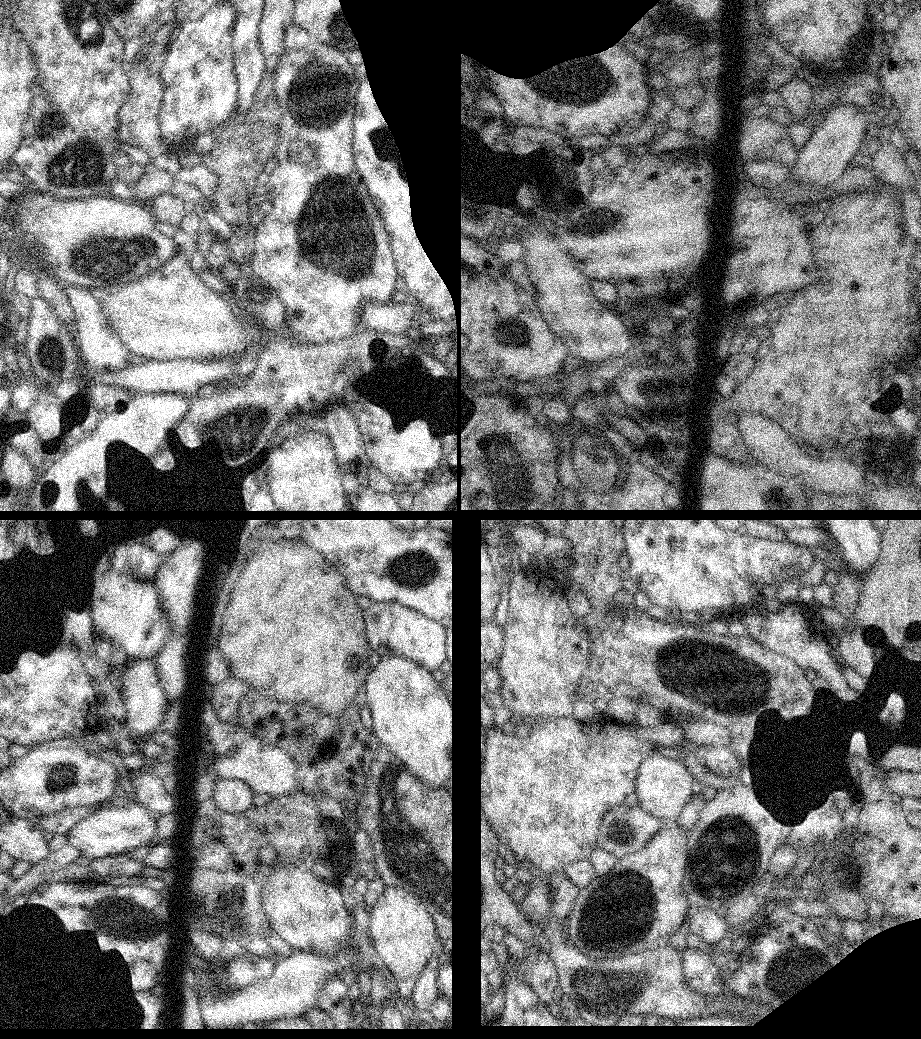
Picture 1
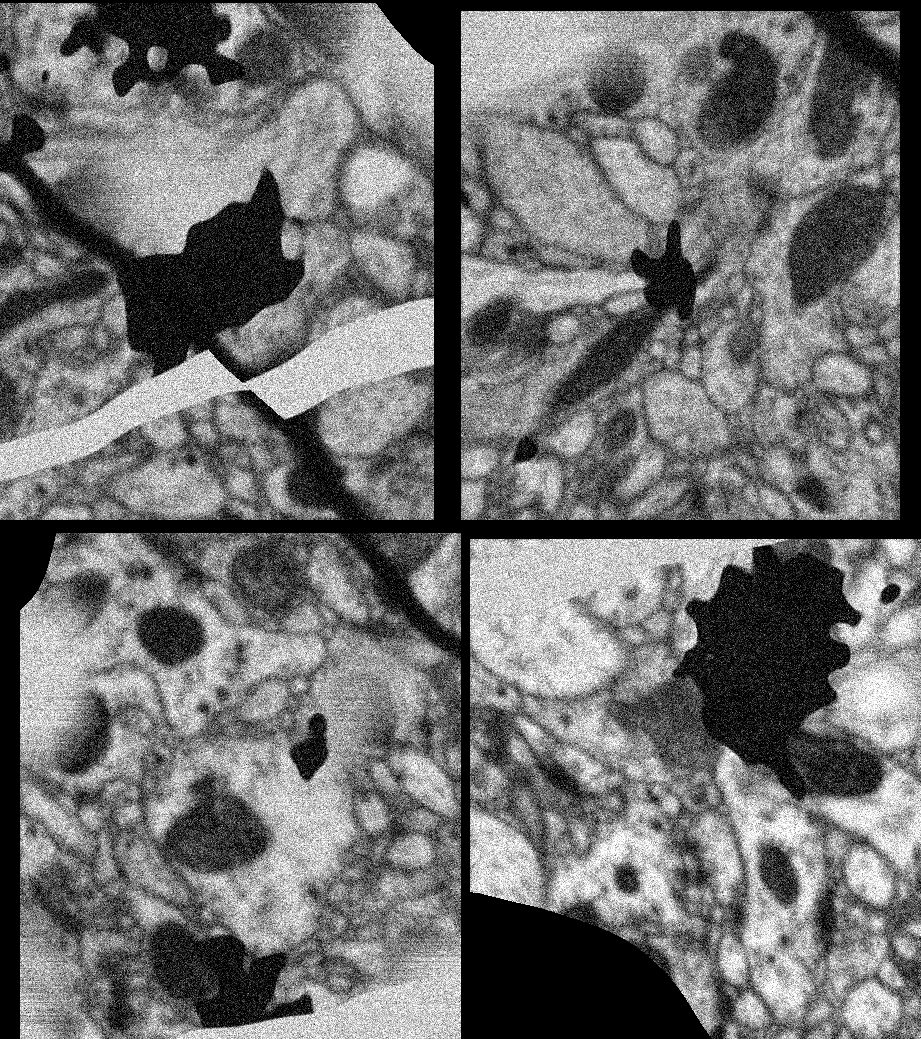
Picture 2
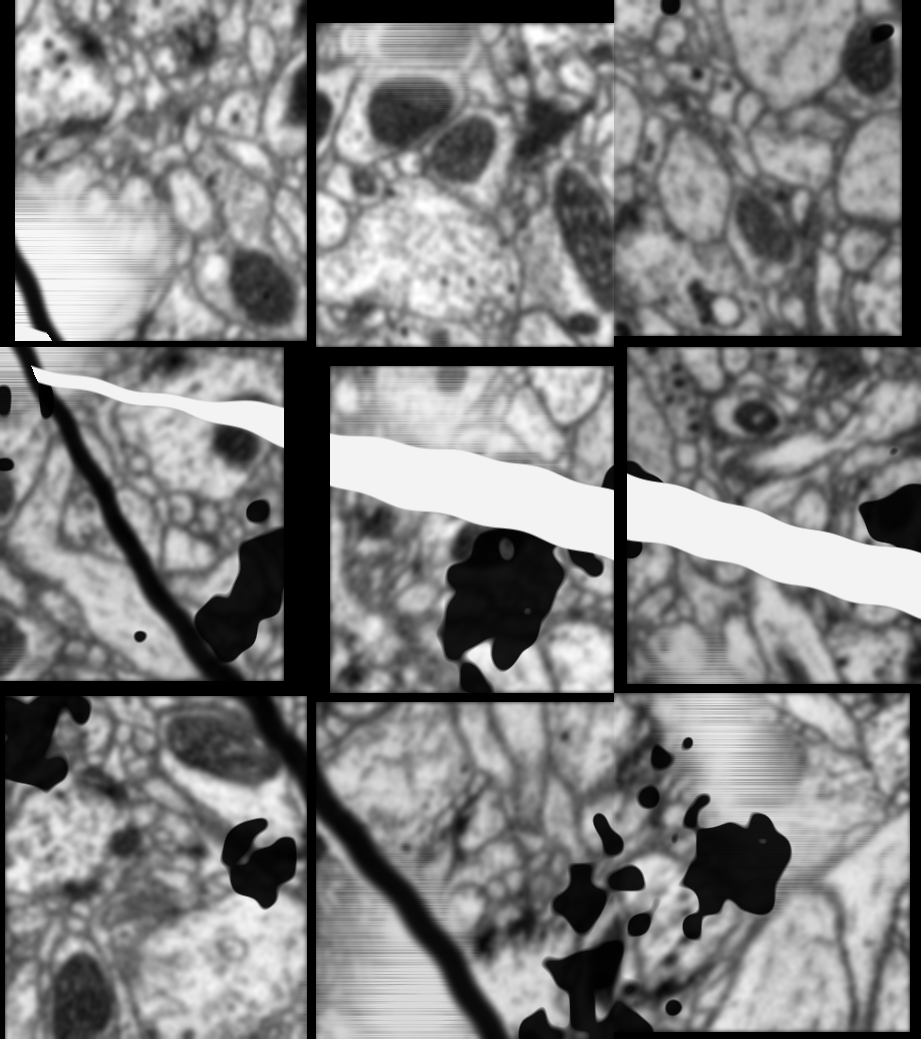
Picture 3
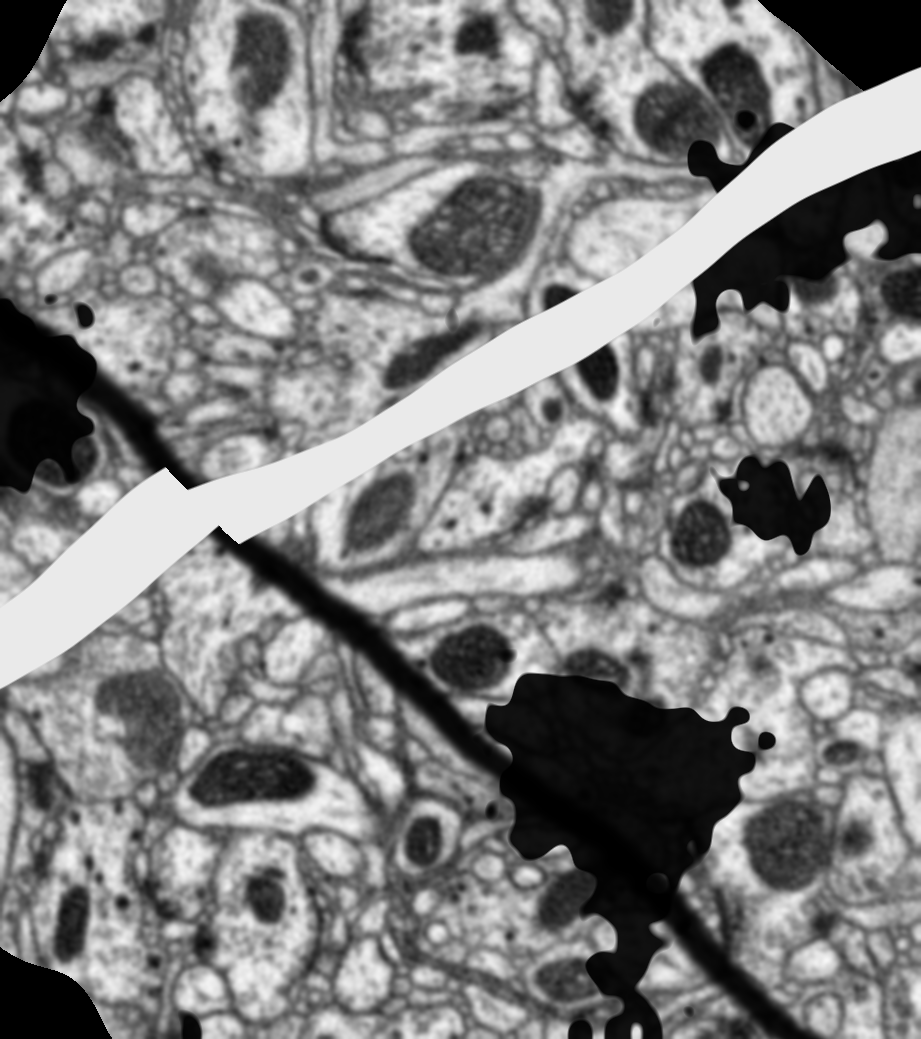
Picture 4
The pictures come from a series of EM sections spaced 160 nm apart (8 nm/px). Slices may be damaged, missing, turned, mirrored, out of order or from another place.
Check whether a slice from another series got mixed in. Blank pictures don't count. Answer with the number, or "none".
none

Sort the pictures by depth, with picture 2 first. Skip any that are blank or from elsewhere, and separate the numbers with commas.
2, 4, 3, 1

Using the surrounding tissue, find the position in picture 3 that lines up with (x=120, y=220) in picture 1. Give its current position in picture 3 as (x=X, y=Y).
(x=194, y=768)

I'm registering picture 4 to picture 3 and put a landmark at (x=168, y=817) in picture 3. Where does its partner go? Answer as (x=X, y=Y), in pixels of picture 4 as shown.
(x=407, y=149)

